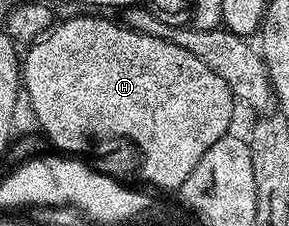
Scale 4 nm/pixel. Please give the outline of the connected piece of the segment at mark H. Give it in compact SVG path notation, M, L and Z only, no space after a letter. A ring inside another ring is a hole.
M67 18L51 27L38 42L30 43L26 47L27 55L24 53L21 58L21 82L25 87L25 98L31 101L31 110L35 113L35 118L39 121L38 129L45 135L46 141L55 145L55 150L62 152L66 146L71 146L71 156L78 155L79 146L87 146L89 139L95 138L95 134L131 134L131 138L139 141L139 146L143 146L145 152L145 173L149 175L149 183L152 187L160 186L163 192L169 192L175 183L182 186L183 181L197 168L197 160L217 144L217 140L224 138L232 129L231 113L237 109L237 103L231 97L229 88L213 68L205 68L193 52L185 52L185 48L177 48L177 44L161 40L157 36L145 36L141 32L132 30L126 24L118 26L115 22L110 22L107 18Z

